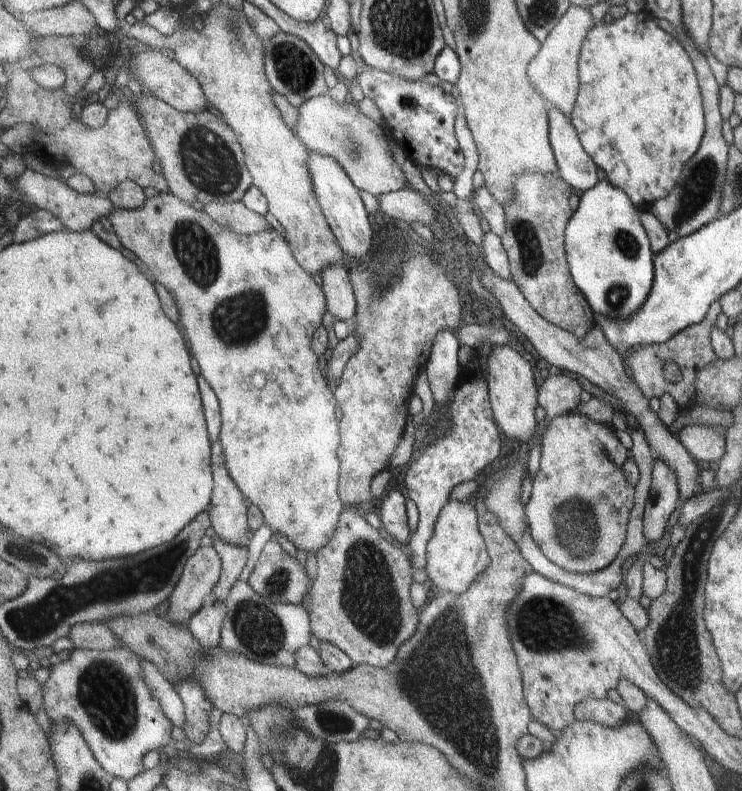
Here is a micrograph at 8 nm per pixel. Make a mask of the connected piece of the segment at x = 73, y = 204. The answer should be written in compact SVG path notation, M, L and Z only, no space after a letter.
M29 168L21 176L15 178L12 183L21 196L19 202L25 202L27 205L34 204L39 209L51 212L55 218L58 218L64 224L65 228L72 231L91 231L91 226L97 218L103 218L103 216L108 218L115 210L115 206L108 195L102 193L88 195L77 192L67 182L59 182L55 177L47 177Z

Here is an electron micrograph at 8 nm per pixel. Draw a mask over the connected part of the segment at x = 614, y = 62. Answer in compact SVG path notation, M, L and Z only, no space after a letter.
M629 11L622 19L614 19L609 24L597 21L593 30L591 30L590 34L587 35L585 39L579 66L581 86L573 116L570 119L579 133L583 148L590 153L599 168L606 173L611 183L617 188L623 189L640 210L648 209L654 202L657 202L659 199L667 198L667 196L674 191L686 164L694 158L699 150L699 143L704 131L704 118L699 90L698 71L695 68L694 61L691 60L690 53L686 51L686 48L680 42L677 42L677 40L673 38L673 35L665 32L665 30L657 24L655 16L650 16L645 11L638 13Z

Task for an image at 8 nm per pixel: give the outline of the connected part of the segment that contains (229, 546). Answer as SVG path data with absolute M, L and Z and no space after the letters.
M215 536L213 539L213 547L218 550L219 556L222 558L223 574L214 590L212 599L225 601L229 596L231 587L238 582L237 578L247 568L249 552L247 547L227 542L219 536Z

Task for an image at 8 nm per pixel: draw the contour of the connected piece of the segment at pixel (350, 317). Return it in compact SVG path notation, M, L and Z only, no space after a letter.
M341 263L325 267L322 286L328 298L328 311L336 319L351 324L355 319L357 301L350 274Z

